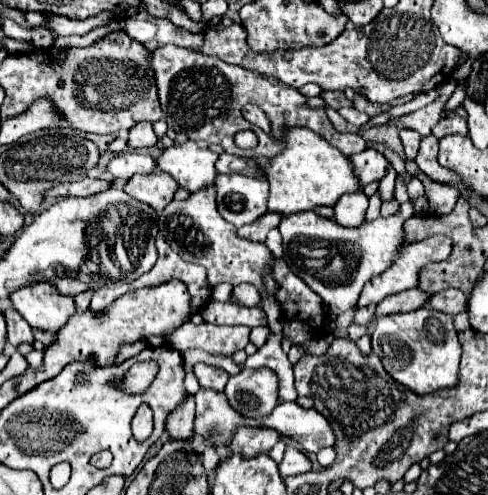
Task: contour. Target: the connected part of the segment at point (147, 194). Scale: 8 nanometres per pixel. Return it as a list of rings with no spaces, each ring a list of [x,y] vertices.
[[[165,171],[131,177],[125,185],[125,193],[129,193],[133,199],[151,205],[155,211],[163,211],[173,201],[177,189],[177,181]]]

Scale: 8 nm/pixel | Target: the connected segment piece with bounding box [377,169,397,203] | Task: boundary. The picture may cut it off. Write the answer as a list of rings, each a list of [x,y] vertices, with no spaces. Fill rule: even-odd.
[[[389,169],[389,177],[385,177],[385,181],[381,181],[381,185],[379,185],[379,191],[377,191],[383,203],[393,199],[393,195],[395,195],[395,179],[397,179],[397,173],[395,173],[395,169]]]

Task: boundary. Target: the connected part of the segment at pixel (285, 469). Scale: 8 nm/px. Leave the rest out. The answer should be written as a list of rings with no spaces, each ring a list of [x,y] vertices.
[[[289,445],[285,449],[283,461],[279,463],[279,471],[281,471],[283,477],[287,477],[287,475],[301,475],[305,471],[311,471],[311,459],[303,451],[299,451],[293,445]]]

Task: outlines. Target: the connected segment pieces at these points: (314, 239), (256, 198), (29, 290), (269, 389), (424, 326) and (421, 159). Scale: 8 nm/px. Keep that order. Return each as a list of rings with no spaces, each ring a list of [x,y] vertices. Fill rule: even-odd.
[[[407,201],[401,205],[401,211],[393,217],[379,217],[375,221],[369,221],[357,229],[349,229],[343,225],[337,225],[333,219],[321,217],[317,213],[293,213],[293,217],[281,219],[281,237],[283,237],[283,259],[293,269],[297,277],[301,277],[317,295],[323,297],[327,311],[339,315],[345,311],[351,311],[357,307],[359,293],[363,285],[375,277],[377,273],[383,273],[395,259],[397,249],[403,243],[403,221],[407,219]]]
[[[217,175],[217,209],[233,227],[251,225],[267,213],[269,183],[245,175]]]
[[[51,281],[27,285],[13,291],[11,303],[33,329],[53,333],[63,329],[69,317],[73,317],[77,311],[73,297],[57,293]]]
[[[247,369],[229,377],[225,387],[229,405],[247,419],[267,417],[279,403],[279,377],[273,369]]]
[[[421,307],[409,313],[385,315],[377,319],[377,327],[371,339],[373,351],[381,359],[385,371],[415,393],[431,393],[453,387],[457,383],[461,345],[451,315],[429,307]]]
[[[427,135],[421,139],[421,147],[419,147],[419,153],[415,157],[415,163],[419,165],[419,169],[431,177],[433,181],[441,181],[441,183],[449,183],[449,185],[457,185],[461,189],[461,193],[465,195],[465,185],[461,185],[461,181],[457,181],[455,177],[445,177],[447,171],[441,169],[441,165],[437,163],[437,145],[439,145],[439,139],[433,137],[433,135]]]

